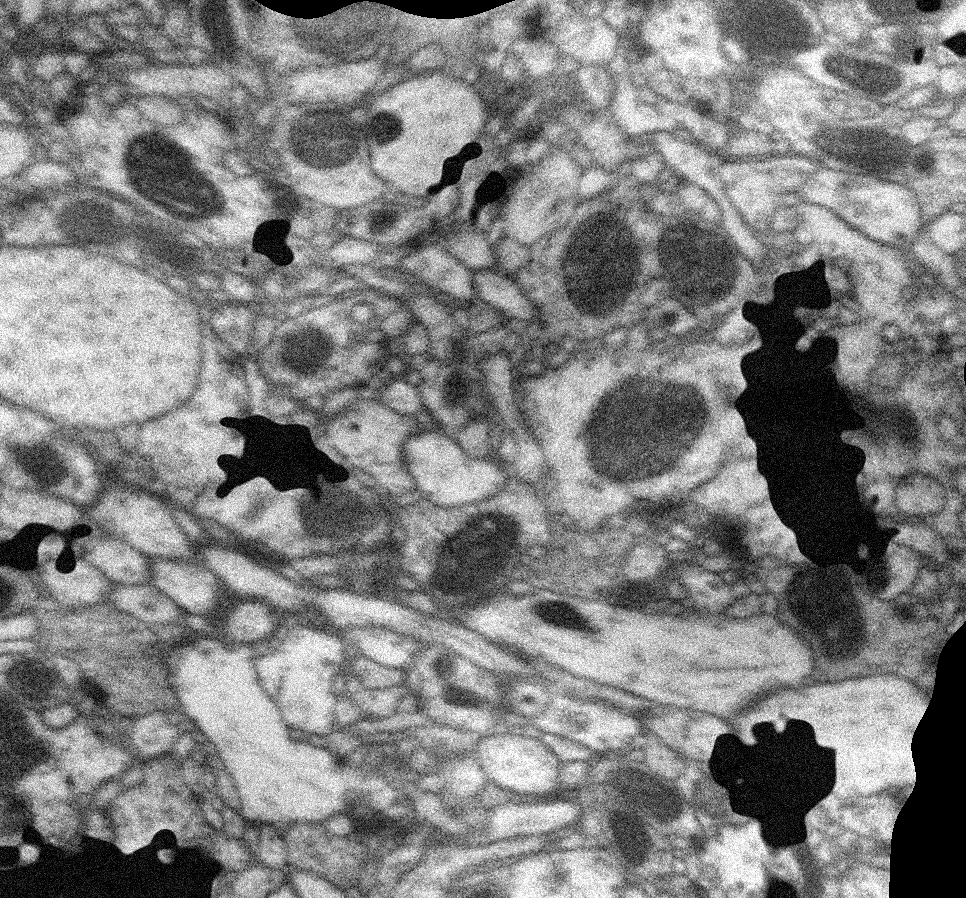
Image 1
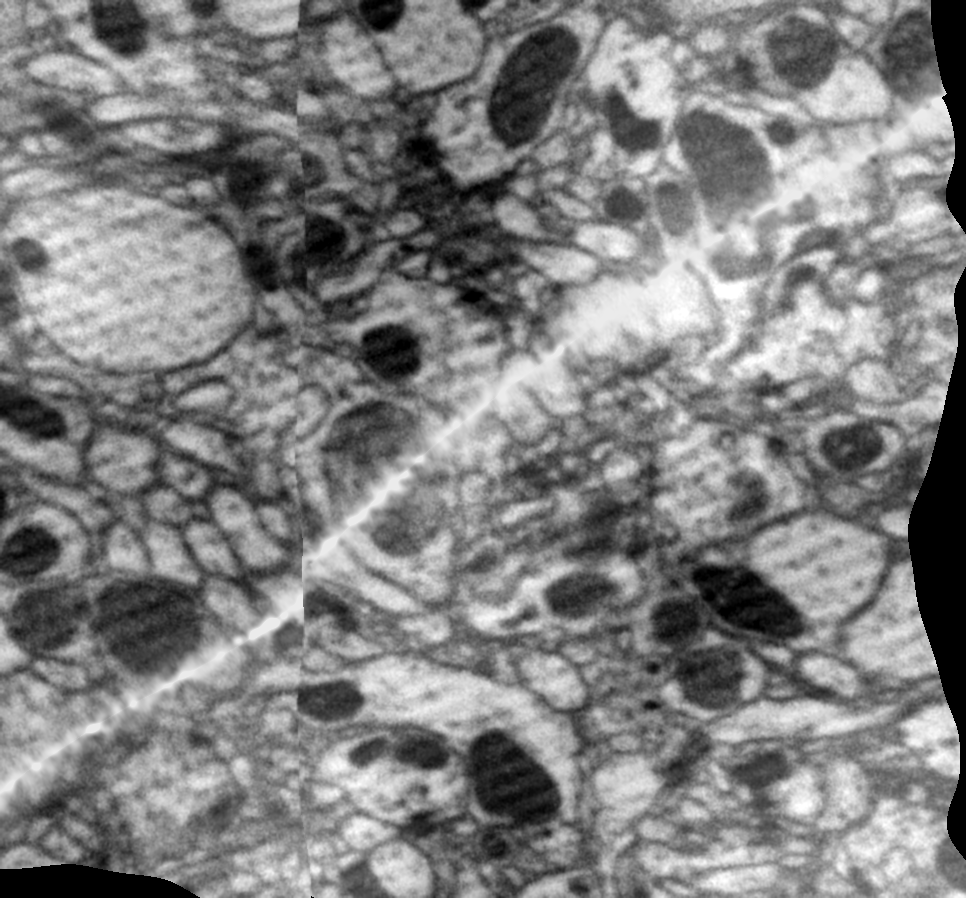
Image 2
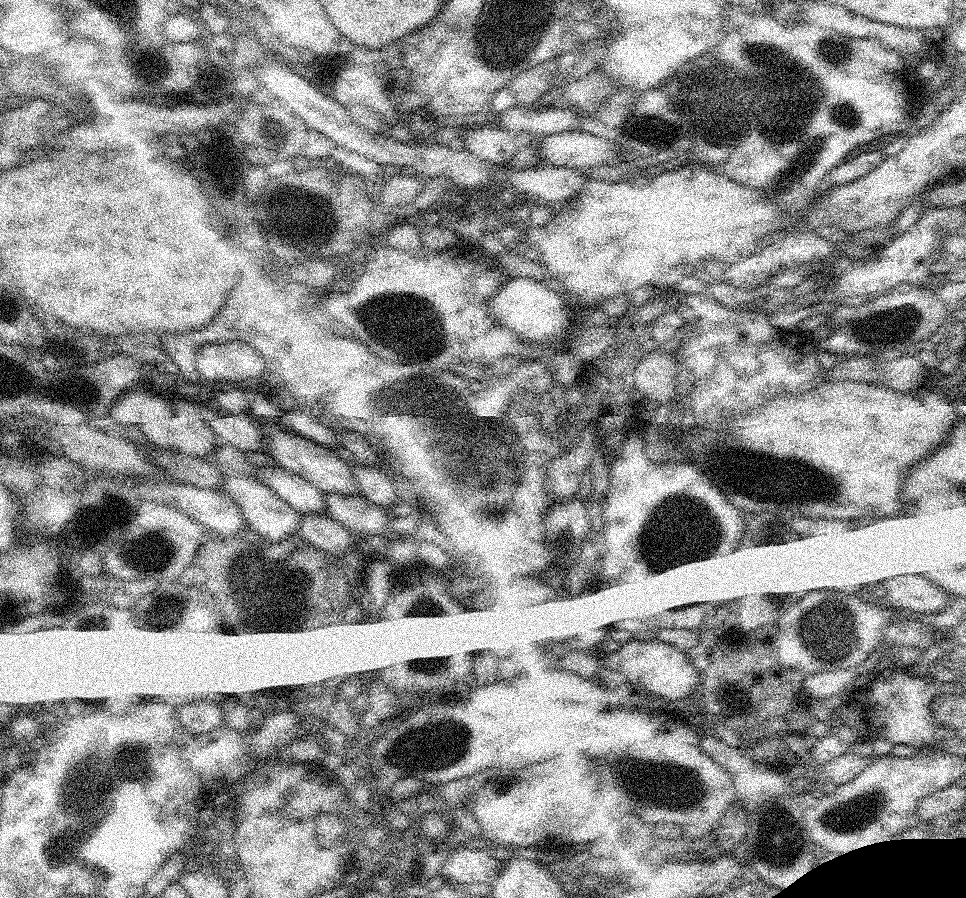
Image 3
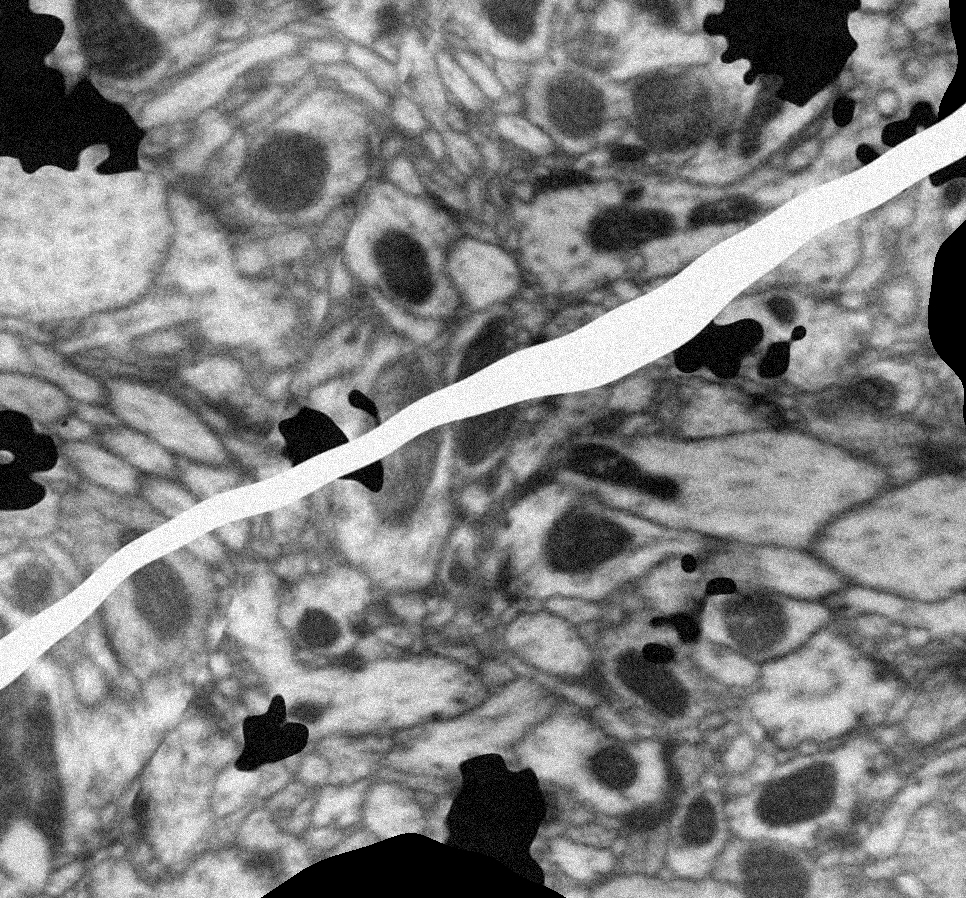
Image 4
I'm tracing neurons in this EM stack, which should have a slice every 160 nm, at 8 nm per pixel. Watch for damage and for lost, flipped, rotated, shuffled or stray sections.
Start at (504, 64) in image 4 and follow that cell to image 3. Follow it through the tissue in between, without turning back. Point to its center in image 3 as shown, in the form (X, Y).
(530, 86)

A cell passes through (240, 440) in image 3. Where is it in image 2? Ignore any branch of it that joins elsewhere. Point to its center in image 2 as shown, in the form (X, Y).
(195, 482)

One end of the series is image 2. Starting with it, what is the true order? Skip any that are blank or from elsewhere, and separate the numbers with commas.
2, 3, 4, 1

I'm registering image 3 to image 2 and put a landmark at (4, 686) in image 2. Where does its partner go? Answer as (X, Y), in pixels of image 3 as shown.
(137, 739)

